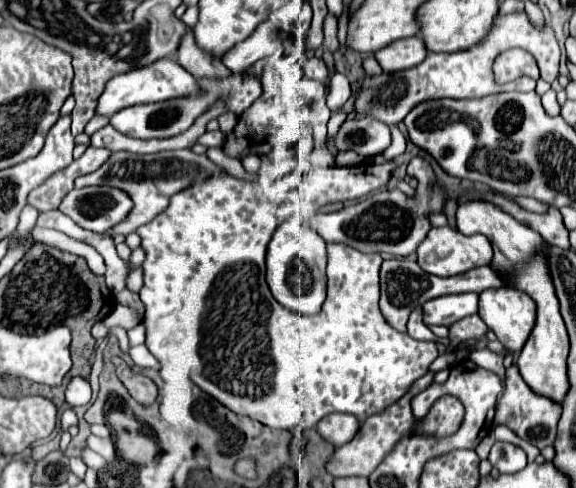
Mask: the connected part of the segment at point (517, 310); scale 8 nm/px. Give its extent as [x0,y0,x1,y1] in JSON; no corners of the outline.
[479,288,537,352]

